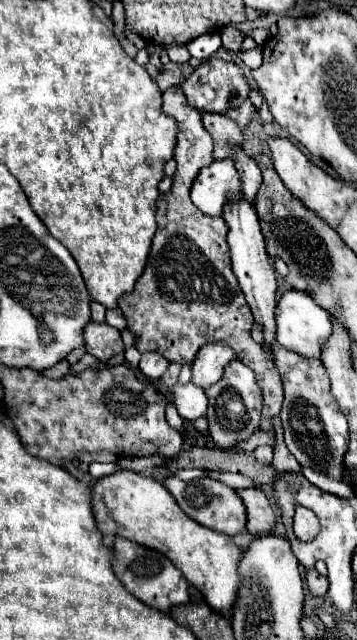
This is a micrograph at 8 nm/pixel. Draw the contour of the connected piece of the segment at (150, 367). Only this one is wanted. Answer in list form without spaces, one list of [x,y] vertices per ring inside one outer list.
[[[145,352],[143,358],[141,358],[141,364],[139,364],[139,370],[147,376],[147,378],[153,378],[153,380],[159,380],[165,370],[169,366],[169,360],[165,360],[165,356],[157,354],[157,352]]]

